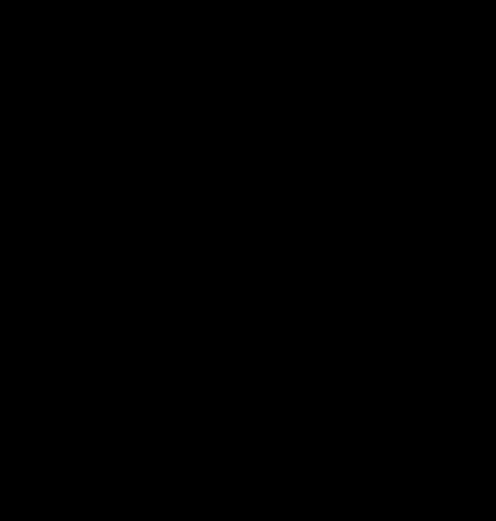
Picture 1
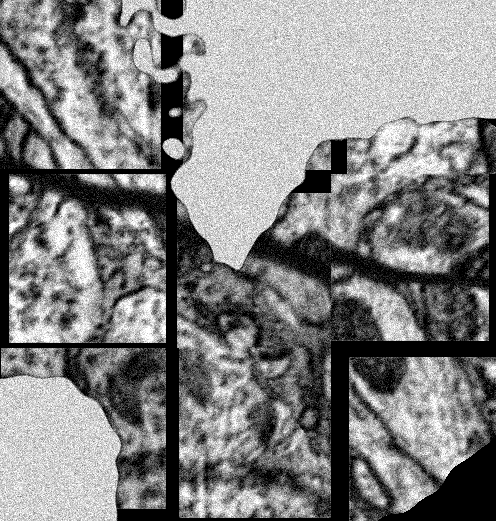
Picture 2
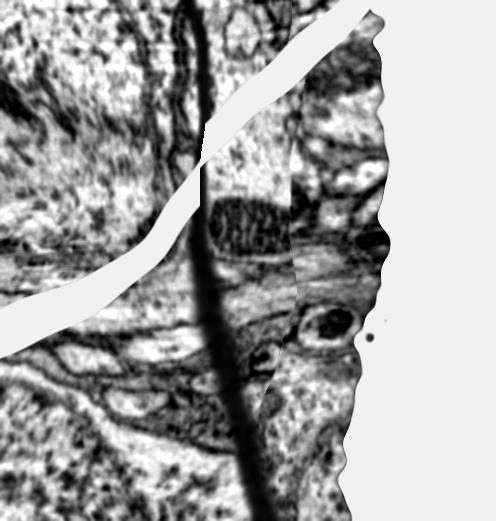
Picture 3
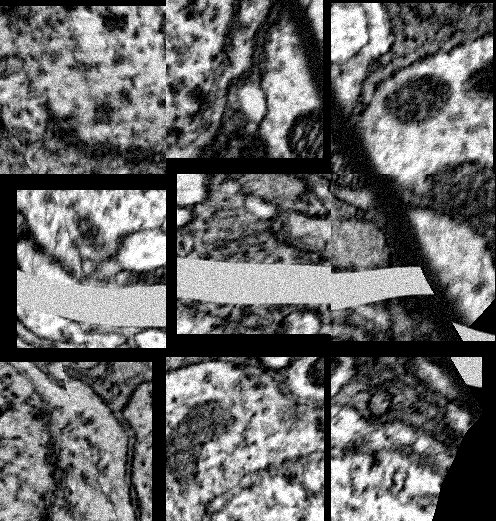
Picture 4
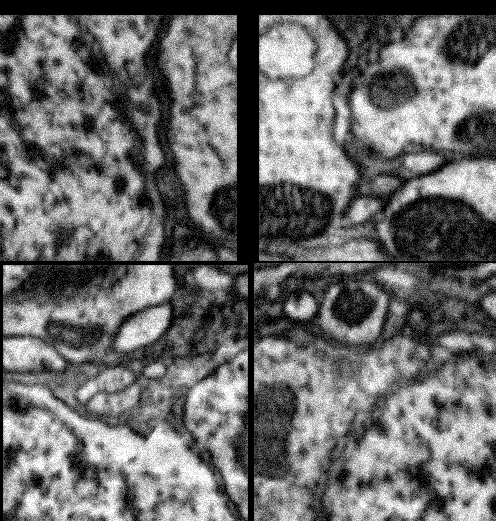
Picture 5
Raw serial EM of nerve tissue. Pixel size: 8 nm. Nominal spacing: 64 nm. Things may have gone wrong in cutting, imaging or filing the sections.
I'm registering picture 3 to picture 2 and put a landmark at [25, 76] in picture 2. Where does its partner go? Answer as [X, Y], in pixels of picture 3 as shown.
[3, 292]

